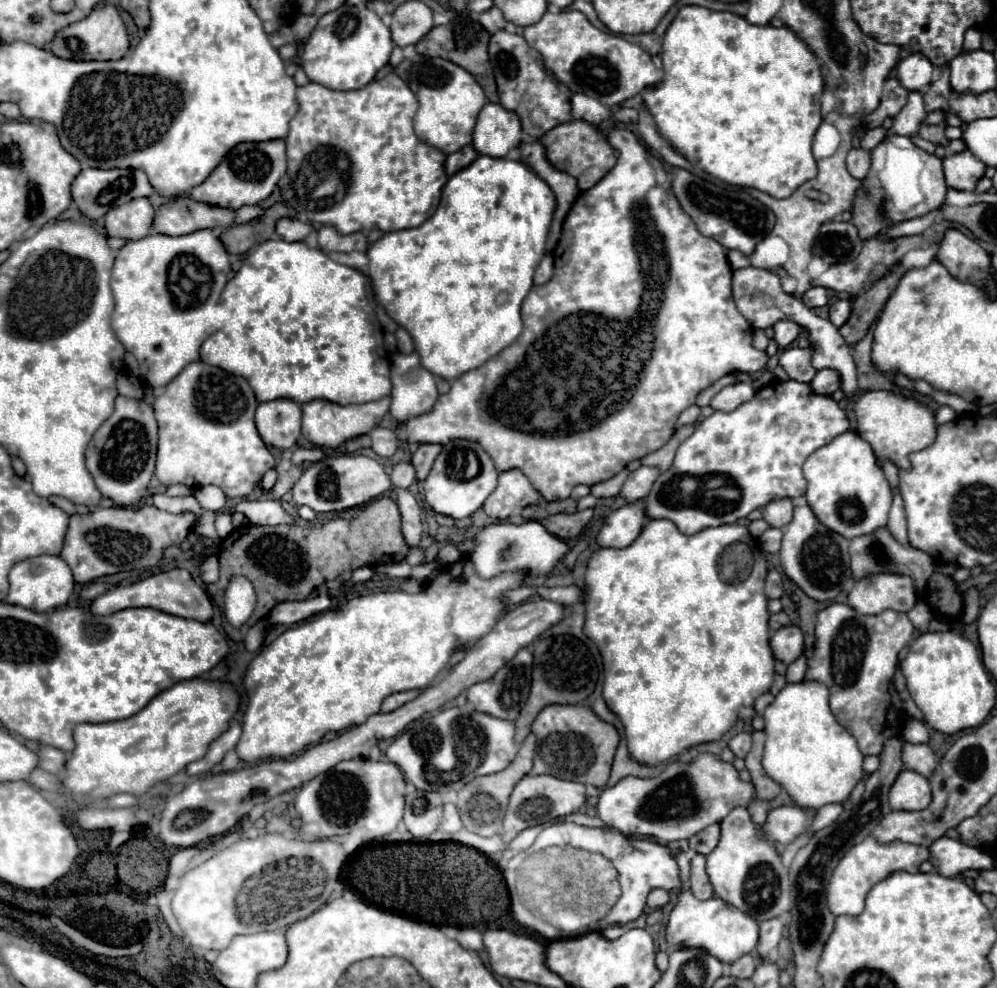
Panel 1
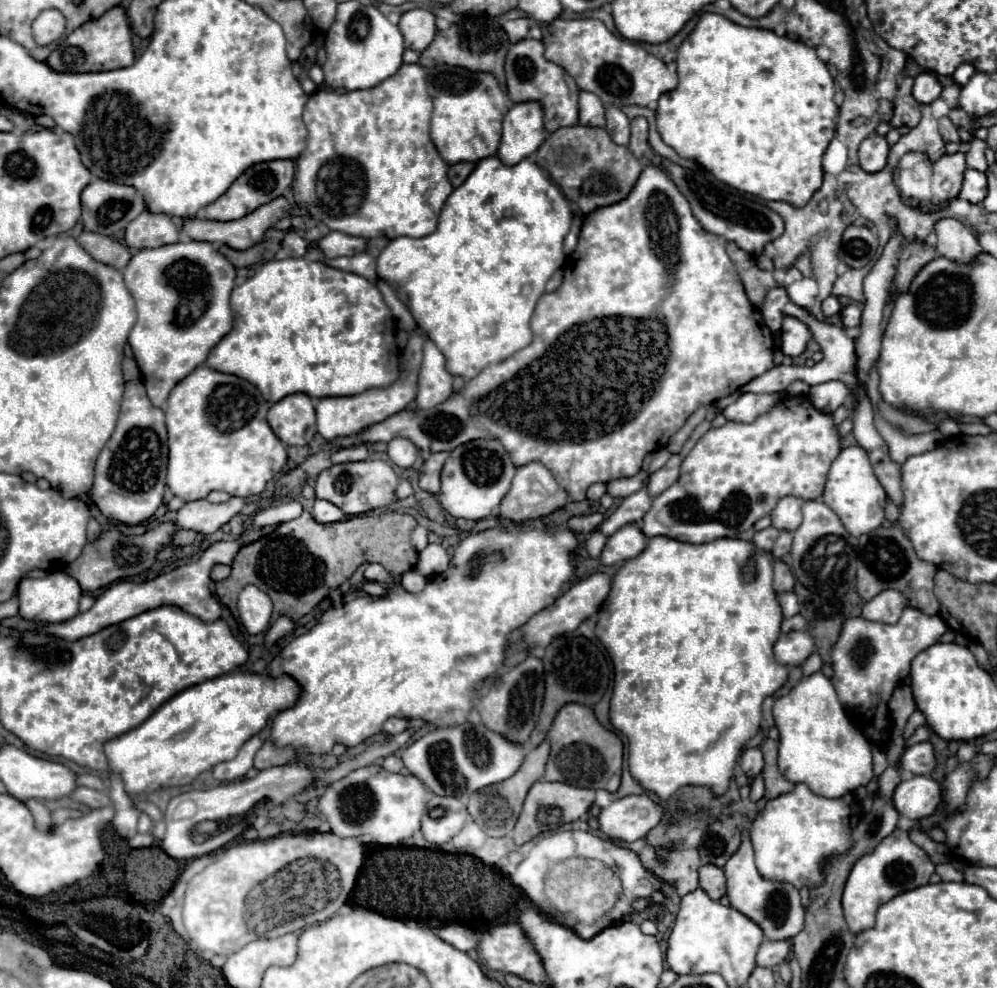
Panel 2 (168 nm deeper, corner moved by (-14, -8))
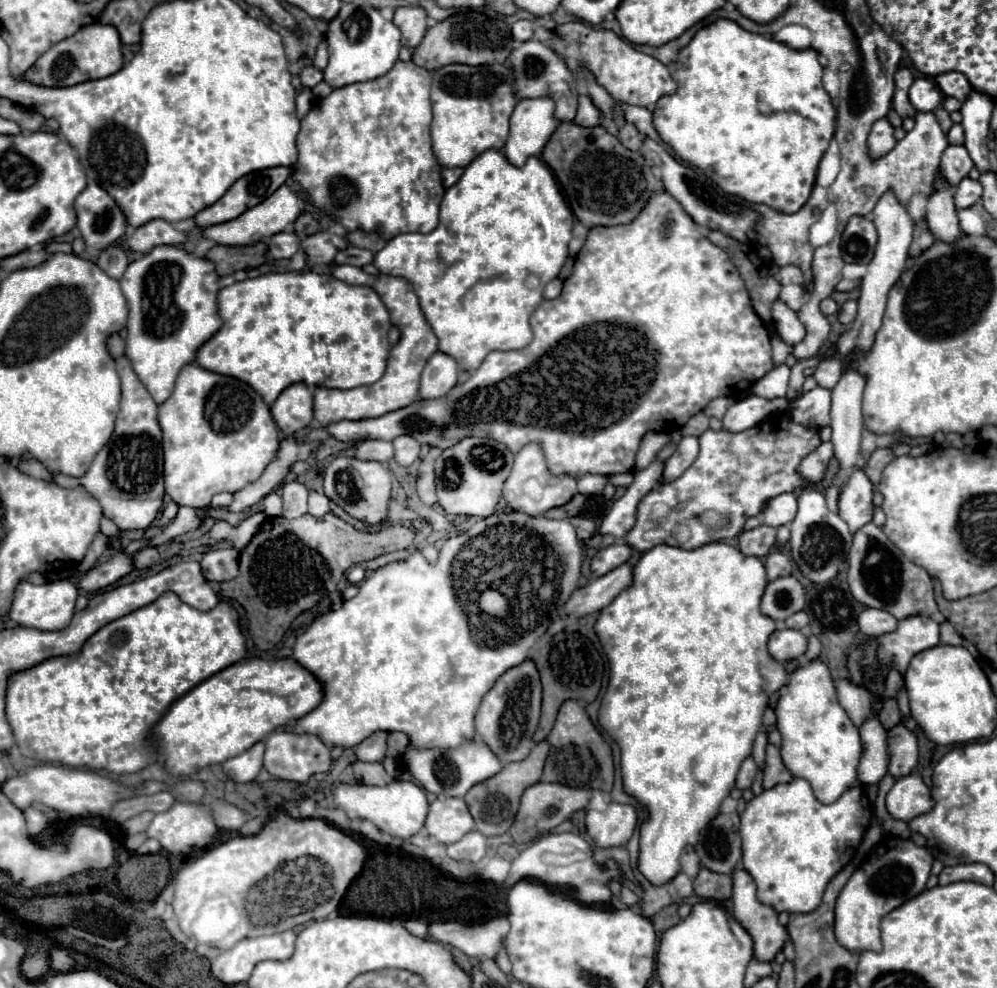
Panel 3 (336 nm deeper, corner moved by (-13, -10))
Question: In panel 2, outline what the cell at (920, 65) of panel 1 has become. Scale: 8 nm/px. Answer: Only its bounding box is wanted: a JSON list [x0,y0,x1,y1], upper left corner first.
[912,73,942,105]

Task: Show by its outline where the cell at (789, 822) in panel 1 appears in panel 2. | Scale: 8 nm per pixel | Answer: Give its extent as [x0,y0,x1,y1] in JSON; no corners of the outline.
[750,783,858,889]

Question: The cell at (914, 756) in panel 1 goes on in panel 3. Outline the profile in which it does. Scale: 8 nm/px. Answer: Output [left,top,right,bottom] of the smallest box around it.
[889,725,919,779]

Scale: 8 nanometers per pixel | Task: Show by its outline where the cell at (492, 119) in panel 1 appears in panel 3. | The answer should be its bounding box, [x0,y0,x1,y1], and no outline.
[503,97,559,167]

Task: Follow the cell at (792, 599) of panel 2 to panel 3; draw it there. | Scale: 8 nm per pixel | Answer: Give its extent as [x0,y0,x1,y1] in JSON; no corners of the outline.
[761,577,805,621]

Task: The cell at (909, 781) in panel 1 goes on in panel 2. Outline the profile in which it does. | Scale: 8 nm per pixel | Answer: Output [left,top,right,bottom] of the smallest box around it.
[894,775,940,821]

